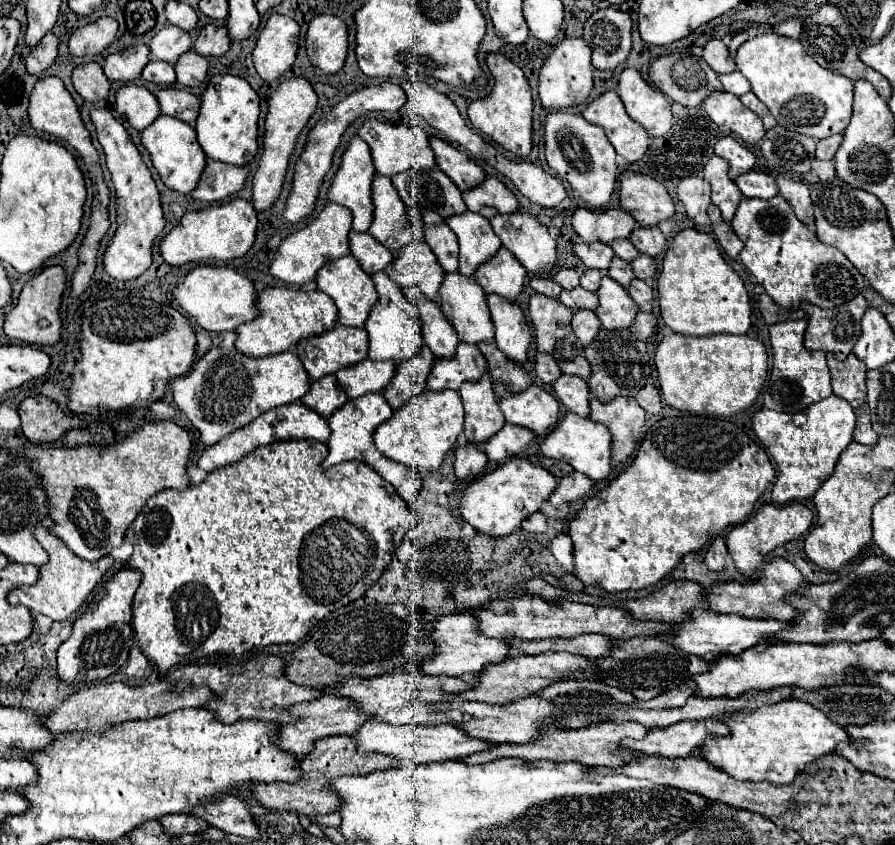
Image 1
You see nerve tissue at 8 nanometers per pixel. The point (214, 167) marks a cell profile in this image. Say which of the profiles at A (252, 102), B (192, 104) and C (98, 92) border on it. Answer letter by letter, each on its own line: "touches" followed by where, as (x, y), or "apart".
A: touches (226, 162)
B: apart
C: apart

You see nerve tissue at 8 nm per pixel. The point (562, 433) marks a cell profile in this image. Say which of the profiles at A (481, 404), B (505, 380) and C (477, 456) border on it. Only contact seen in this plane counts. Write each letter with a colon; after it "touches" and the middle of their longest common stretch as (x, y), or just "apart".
A: apart
B: apart
C: apart

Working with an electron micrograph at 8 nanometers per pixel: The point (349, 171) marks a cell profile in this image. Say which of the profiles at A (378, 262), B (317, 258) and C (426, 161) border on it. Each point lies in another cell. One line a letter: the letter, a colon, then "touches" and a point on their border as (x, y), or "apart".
A: touches (359, 232)
B: touches (346, 208)
C: touches (370, 152)

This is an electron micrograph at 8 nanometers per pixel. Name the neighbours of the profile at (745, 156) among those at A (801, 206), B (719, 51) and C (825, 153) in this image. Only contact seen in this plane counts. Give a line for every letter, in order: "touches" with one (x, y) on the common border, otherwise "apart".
A: apart
B: apart
C: apart

